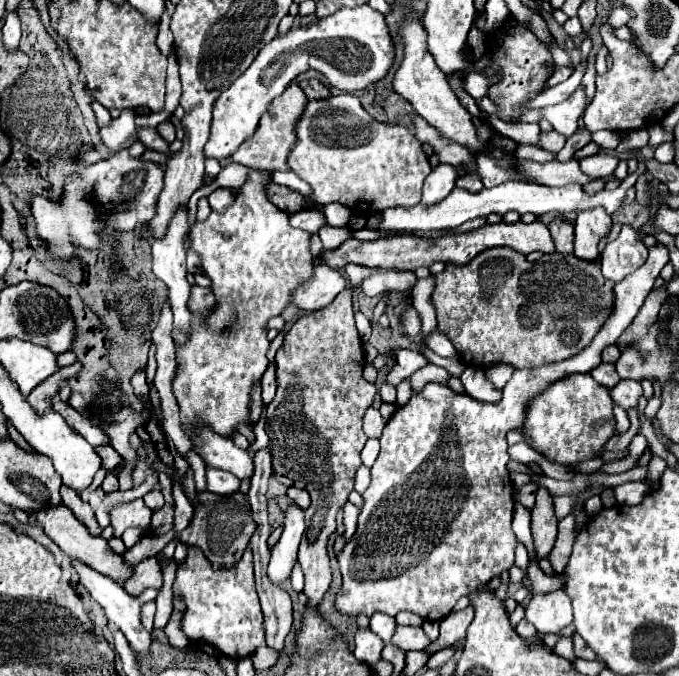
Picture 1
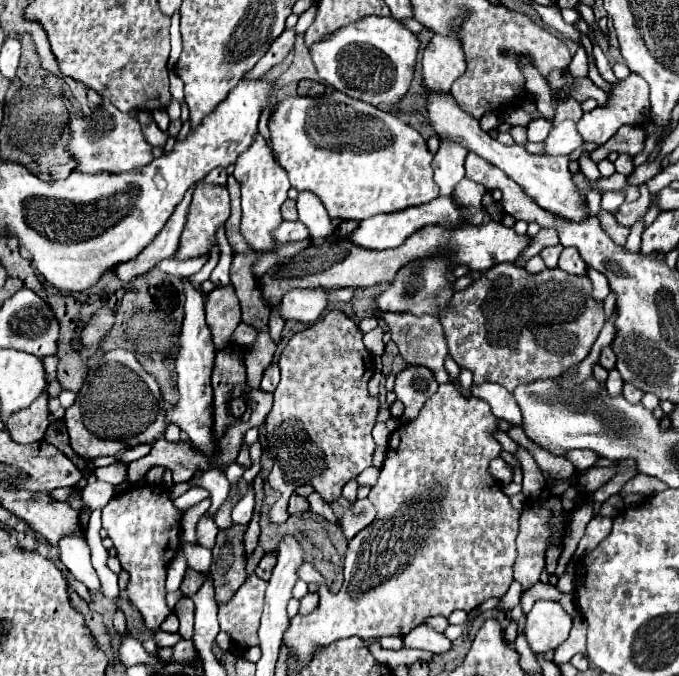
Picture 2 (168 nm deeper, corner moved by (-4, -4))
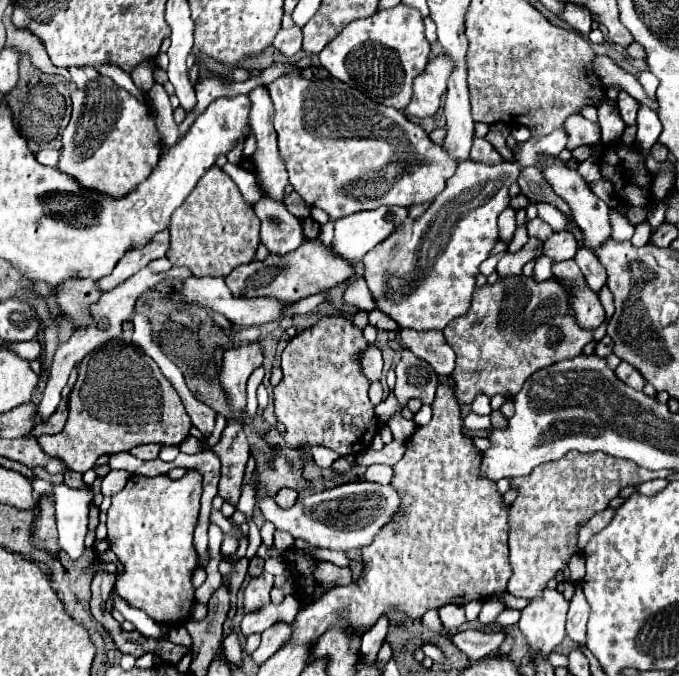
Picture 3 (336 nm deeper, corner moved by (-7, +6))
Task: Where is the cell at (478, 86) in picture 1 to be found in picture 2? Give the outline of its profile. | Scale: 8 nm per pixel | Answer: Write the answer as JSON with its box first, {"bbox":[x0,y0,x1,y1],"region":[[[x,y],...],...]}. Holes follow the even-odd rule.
{"bbox":[527,118,552,142],"region":[[[544,118],[536,119],[530,122],[527,129],[527,139],[529,142],[544,142],[552,124]]]}

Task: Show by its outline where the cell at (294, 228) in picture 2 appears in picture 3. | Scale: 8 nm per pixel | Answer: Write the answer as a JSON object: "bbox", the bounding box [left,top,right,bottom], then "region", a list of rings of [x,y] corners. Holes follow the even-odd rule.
{"bbox":[253,198,305,254],"region":[[[261,198],[253,210],[261,220],[261,242],[269,252],[287,254],[305,240],[301,220],[293,216],[283,202],[269,202],[267,198]]]}

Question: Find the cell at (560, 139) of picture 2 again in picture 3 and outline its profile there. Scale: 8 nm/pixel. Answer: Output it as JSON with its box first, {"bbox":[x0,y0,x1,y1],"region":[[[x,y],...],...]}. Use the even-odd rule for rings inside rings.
{"bbox":[365,128,567,330],"region":[[[557,128],[551,134],[529,138],[515,152],[515,162],[503,162],[501,166],[485,166],[473,160],[459,162],[447,188],[419,220],[407,218],[393,238],[365,254],[365,282],[377,308],[399,326],[415,330],[443,330],[453,318],[465,314],[475,290],[479,264],[499,240],[497,216],[509,204],[509,186],[517,182],[523,166],[537,162],[537,154],[559,154],[567,140],[567,132]]]}

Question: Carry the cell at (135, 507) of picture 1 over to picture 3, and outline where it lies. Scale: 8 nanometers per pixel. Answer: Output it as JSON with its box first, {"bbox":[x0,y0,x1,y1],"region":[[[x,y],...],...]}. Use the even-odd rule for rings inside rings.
{"bbox":[107,470,201,626],"region":[[[189,470],[183,478],[171,480],[169,476],[133,476],[125,488],[111,498],[111,508],[107,510],[107,538],[111,550],[117,554],[117,560],[123,564],[123,574],[115,580],[115,590],[131,606],[145,610],[155,622],[165,622],[169,626],[185,624],[189,610],[195,602],[191,574],[197,568],[197,552],[193,548],[193,530],[199,516],[199,498],[201,498],[201,474]]]}

